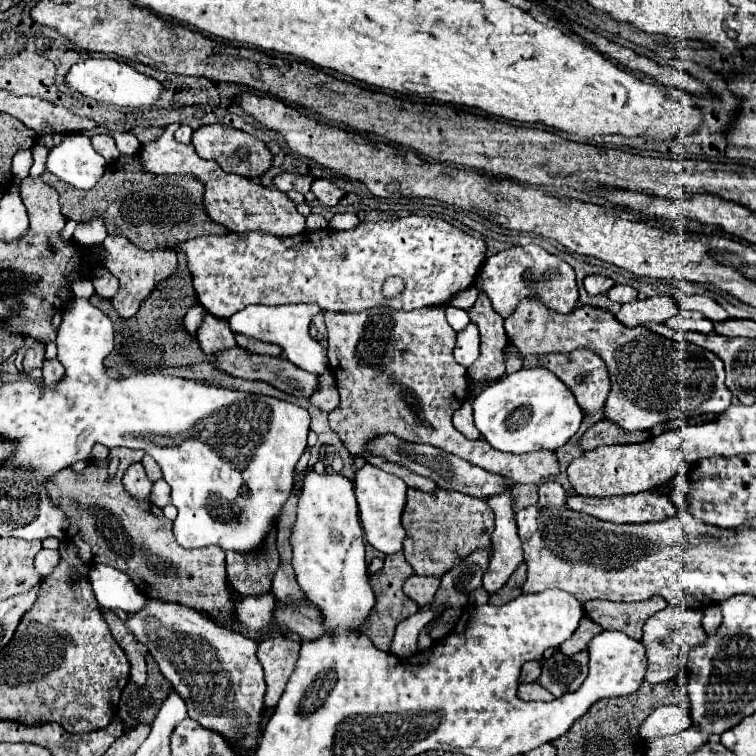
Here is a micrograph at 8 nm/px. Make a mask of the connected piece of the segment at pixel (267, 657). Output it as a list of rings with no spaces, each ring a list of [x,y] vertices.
[[[284,635],[264,639],[258,645],[258,657],[264,663],[264,675],[266,675],[266,697],[264,697],[264,715],[272,707],[276,707],[278,699],[284,693],[284,687],[296,667],[300,653],[300,643],[290,641]]]

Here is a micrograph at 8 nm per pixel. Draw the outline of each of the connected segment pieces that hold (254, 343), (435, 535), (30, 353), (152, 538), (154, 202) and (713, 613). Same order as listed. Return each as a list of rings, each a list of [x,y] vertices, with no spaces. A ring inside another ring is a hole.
[[[246,339],[246,343],[240,343],[240,347],[256,355],[282,355],[282,349],[278,345],[258,341],[258,339]]]
[[[410,489],[402,525],[406,529],[404,555],[414,573],[440,577],[460,565],[470,553],[488,547],[492,527],[490,513],[492,511],[482,499],[474,499],[458,491],[436,489],[432,493],[422,493],[418,489]]]
[[[36,343],[32,349],[26,351],[26,357],[24,357],[24,373],[28,373],[30,369],[36,369],[36,367],[42,367],[44,363],[44,345],[42,343]]]
[[[116,447],[104,461],[98,461],[98,465],[88,463],[82,473],[66,467],[56,475],[50,475],[44,487],[50,501],[62,509],[70,523],[66,529],[66,539],[74,539],[78,557],[86,565],[92,565],[100,559],[100,563],[126,573],[146,597],[182,603],[196,611],[208,611],[218,625],[262,641],[262,633],[242,631],[234,621],[234,599],[226,589],[224,551],[218,547],[202,547],[194,551],[180,547],[172,535],[172,521],[162,515],[160,507],[148,501],[136,501],[124,491],[124,471],[142,457],[144,451],[140,449]],[[112,455],[120,457],[120,467],[114,481],[108,483],[108,463]]]
[[[128,155],[120,157],[114,163],[106,167],[106,175],[100,179],[98,187],[82,191],[76,187],[70,187],[68,183],[62,183],[60,179],[54,179],[50,173],[42,173],[40,179],[48,185],[52,185],[60,193],[60,207],[62,215],[66,219],[74,221],[90,221],[92,217],[104,217],[108,233],[116,235],[126,235],[136,247],[142,249],[152,249],[154,241],[186,241],[190,237],[200,237],[200,235],[226,235],[228,229],[220,227],[220,223],[212,221],[210,215],[204,209],[204,183],[196,179],[196,175],[154,175],[142,169],[142,161],[138,155]]]
[[[708,607],[708,609],[704,611],[704,619],[702,619],[702,627],[704,627],[704,631],[706,631],[708,635],[714,635],[714,633],[718,631],[720,623],[722,623],[720,609],[718,609],[718,607]]]

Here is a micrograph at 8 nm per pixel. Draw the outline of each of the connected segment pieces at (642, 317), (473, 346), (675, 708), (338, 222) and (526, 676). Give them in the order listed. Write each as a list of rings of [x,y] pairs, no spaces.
[[[662,295],[662,297],[636,299],[632,303],[622,305],[620,311],[616,313],[616,319],[620,319],[620,323],[624,323],[628,327],[634,327],[634,325],[644,325],[646,321],[664,323],[678,313],[680,313],[680,309],[676,305],[676,301],[668,295]]]
[[[470,321],[466,325],[466,329],[458,331],[456,335],[456,361],[464,367],[470,367],[476,359],[478,359],[478,349],[480,349],[480,333],[478,333],[478,325],[474,321]]]
[[[662,705],[656,707],[640,725],[642,739],[654,739],[664,735],[676,735],[692,725],[690,711],[682,705]]]
[[[342,213],[342,215],[334,215],[330,221],[330,227],[336,231],[350,231],[356,229],[360,223],[360,219],[354,213]]]
[[[529,661],[526,662],[522,669],[519,678],[519,683],[529,683],[537,681],[541,674],[541,662],[540,661]]]

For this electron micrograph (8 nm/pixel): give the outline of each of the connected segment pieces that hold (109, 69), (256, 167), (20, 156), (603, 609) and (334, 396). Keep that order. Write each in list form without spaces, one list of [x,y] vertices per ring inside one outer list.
[[[118,59],[78,61],[76,65],[70,67],[64,81],[66,81],[68,89],[82,93],[88,99],[94,99],[98,103],[110,103],[116,107],[128,107],[128,109],[154,109],[154,107],[158,107],[158,101],[164,93],[164,85],[160,81],[136,71],[134,65],[118,61]]]
[[[226,125],[200,127],[192,135],[192,145],[202,159],[214,159],[214,161],[222,163],[222,167],[228,169],[228,173],[238,173],[242,177],[260,177],[270,167],[270,161],[272,161],[270,151],[266,149],[266,145],[260,139],[256,139],[244,131],[226,127]]]
[[[31,149],[18,151],[12,158],[12,173],[15,179],[28,177],[32,164],[33,158]]]
[[[658,595],[638,603],[616,603],[616,601],[594,599],[584,603],[584,613],[604,629],[622,631],[632,639],[642,639],[644,635],[642,627],[648,621],[648,617],[662,611],[666,605],[668,605],[666,599]]]
[[[324,373],[318,377],[318,389],[312,393],[310,403],[322,411],[332,411],[338,405],[338,389],[330,373]]]

